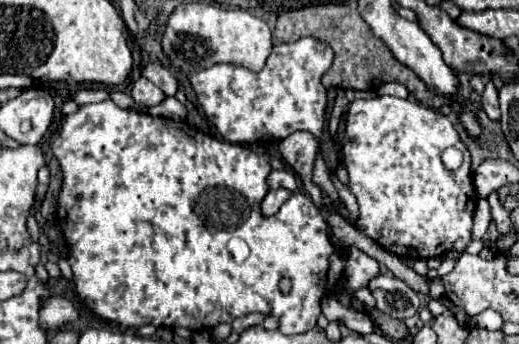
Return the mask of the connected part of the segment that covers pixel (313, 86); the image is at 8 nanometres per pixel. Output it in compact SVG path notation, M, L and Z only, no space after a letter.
M305 36L297 42L275 44L261 72L251 72L237 64L213 64L201 72L191 72L189 82L205 110L205 116L227 142L271 142L283 140L299 130L319 138L327 106L327 92L321 78L331 64L333 50L329 44L313 36Z

